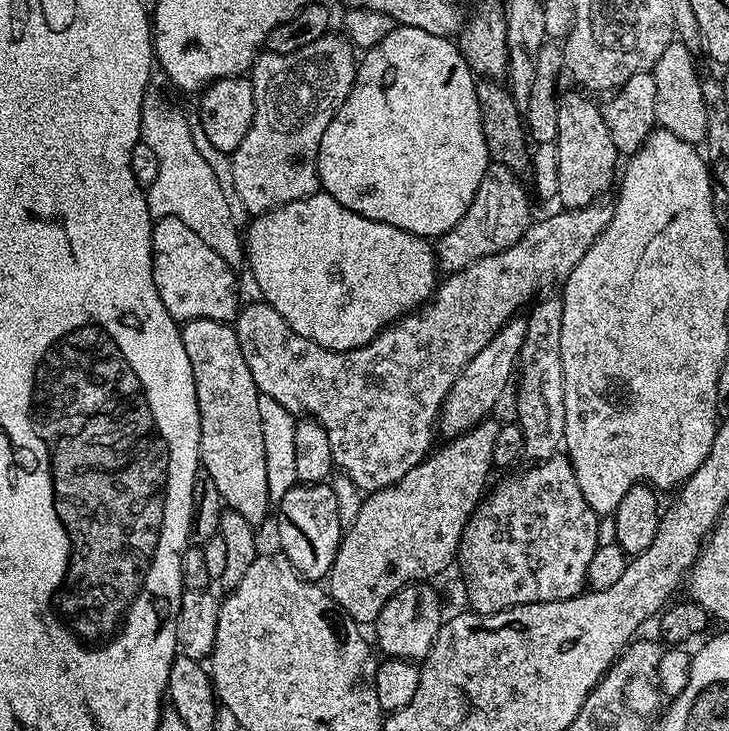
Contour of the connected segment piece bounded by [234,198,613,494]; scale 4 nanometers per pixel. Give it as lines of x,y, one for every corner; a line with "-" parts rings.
601,198
585,208
559,210
560,212
554,213
553,216
546,217
541,224
539,222
529,224
526,231
522,234
522,238
518,238
512,246
506,250
502,250
498,254
490,254
486,258
478,258
478,262
474,262
470,266
466,266
457,272
445,275
437,283
427,302
401,316
400,319
395,320
392,324
389,324
388,327
381,330
366,346
358,346
354,350
346,350
345,352
326,350
322,346
318,346
318,342
310,342
310,338
302,338
302,334
295,332
286,322
286,318
282,318
282,314
278,314
278,310
274,310
269,304
263,302
257,302
257,304
245,303
239,309
234,321
234,327
238,334
238,346
242,346
242,358
246,358
246,366
250,366
250,374
254,374
254,382
261,396
274,398
274,401
284,406
290,413
303,414
305,417
316,420
324,427
326,430
326,438
330,438
330,454
332,455
333,465
343,475
348,476
350,482
354,482
354,486
358,486
361,492
365,494
382,490
386,486
398,482
398,478
410,474
410,470
414,470
414,466
421,464
425,456
429,455
430,449
433,447
432,432
434,436
434,429
438,424
440,407
444,405
444,399
450,394
450,386
454,386
458,374
467,366
470,358
474,358
474,354
478,354
478,350
482,350
482,346
486,346
486,342
490,342
490,338
494,338
494,334
498,334
498,330
506,321
511,320
513,316
521,311
520,307
523,304
525,306
531,305
541,293
548,290
543,290
543,288
548,288
551,284
556,283
556,285
559,285
568,279
569,274
574,270
574,266
578,266
578,262
582,262
582,254
586,254
586,250
590,250
590,246
594,246
598,234
602,234
602,230
606,230
606,226
610,226
612,206
613,201
611,199

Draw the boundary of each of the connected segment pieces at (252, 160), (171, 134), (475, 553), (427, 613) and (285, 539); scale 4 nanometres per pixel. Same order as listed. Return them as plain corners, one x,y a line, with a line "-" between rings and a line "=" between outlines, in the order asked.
329,34
318,38
314,42
310,42
306,46
302,46
293,52
270,52
261,51
256,61
252,63
250,69
250,79
252,81
252,89
254,90
254,118
250,130
246,134
246,138
238,146
238,150
231,153
231,159
234,172
234,190
237,191
237,198
241,205
251,214
259,214
261,212
269,212
272,208
277,208
283,204
289,204
295,200
301,200
307,196
312,196
315,192
321,191
320,175
316,169
316,155
318,154
318,146
322,142
322,134
326,134
326,126
330,126
330,122
335,118
336,111
342,106
342,102
350,94
353,84
356,82
356,73
358,71
358,56
354,51
353,45
349,44
343,35
=
154,97
145,99
143,120
140,123
141,143
150,147
158,157
158,175
145,191
148,212
153,219
176,217
194,230
206,246
232,269
238,270
245,265
246,248
232,225
232,204
222,193
210,165
202,157
192,138
190,122
174,109
162,102
155,102
=
557,454
549,457
548,460
541,460
528,467
532,468
506,477
501,484
493,483
487,495
476,505
476,509
474,509
472,516
468,519
468,524
464,527
464,532
460,535
458,568
460,564
460,572
464,575
464,588
468,591
467,607
473,612
479,612
482,616
501,612
514,606
522,606
523,604
558,602
566,598
574,598
585,591
588,582
590,558
594,558
594,550
598,546
596,539
598,538
598,526
601,517
590,506
590,502
586,502
586,498
582,498
582,490
578,487
578,478
574,474
572,463
569,462
567,455
=
428,582
406,584
402,590
398,590
398,594
394,594
394,598
390,598
390,602
386,602
386,606
382,606
382,614
378,614
374,625
374,644
379,651
380,648
384,651
385,657
423,662
430,654
442,623
440,596
432,586
=
297,483
278,501
280,513
276,516
276,532
280,535
279,551
306,580
320,582
332,569
338,554
342,529
338,518
338,498
331,483

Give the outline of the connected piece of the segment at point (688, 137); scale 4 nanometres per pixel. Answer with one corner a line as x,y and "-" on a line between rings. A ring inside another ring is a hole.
673,42
662,50
662,56
652,67
654,78
654,114
659,127
678,134
686,142
699,145
706,134
706,102
702,102
701,73
696,73
694,53
687,46

